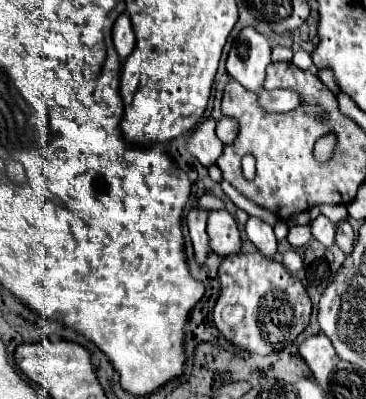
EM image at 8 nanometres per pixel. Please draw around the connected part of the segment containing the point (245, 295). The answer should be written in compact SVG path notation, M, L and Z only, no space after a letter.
M233 253L221 259L219 265L219 297L213 309L215 327L233 345L257 353L273 355L297 339L309 325L311 301L305 287L291 275L283 263L273 257L255 253Z

